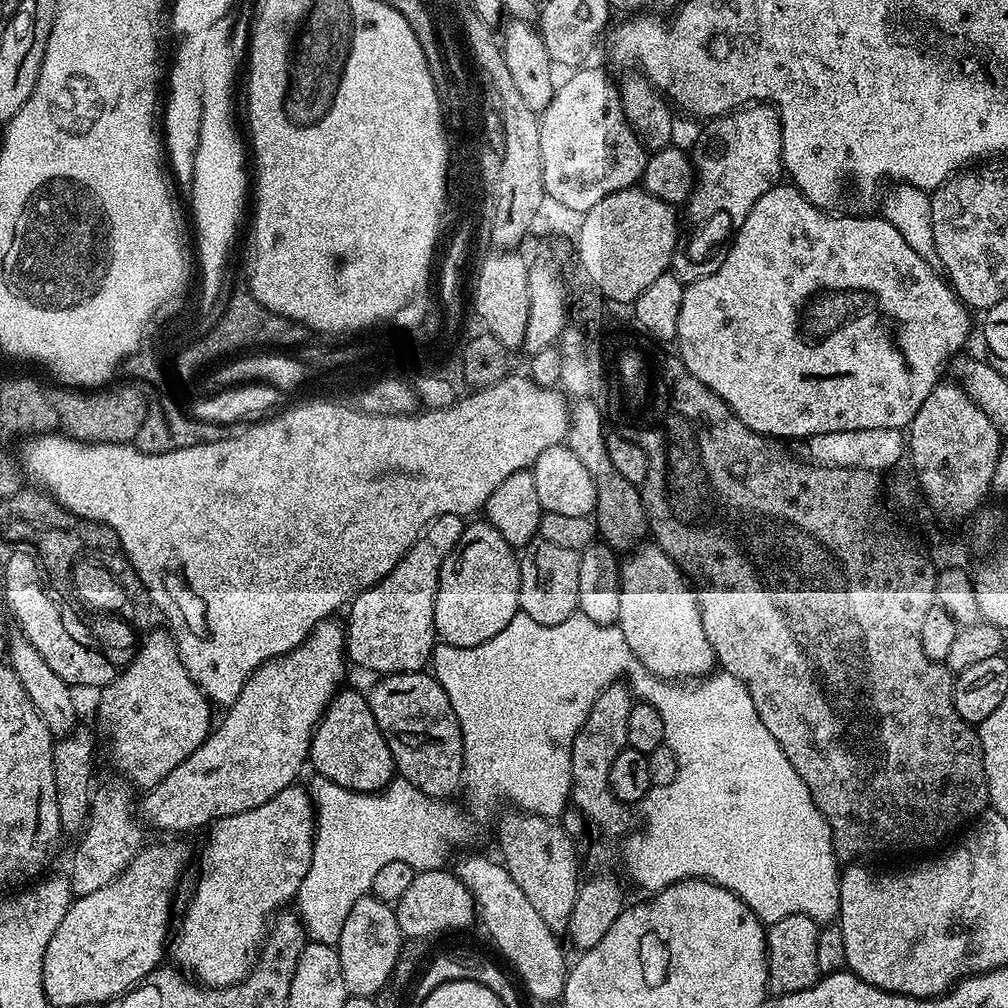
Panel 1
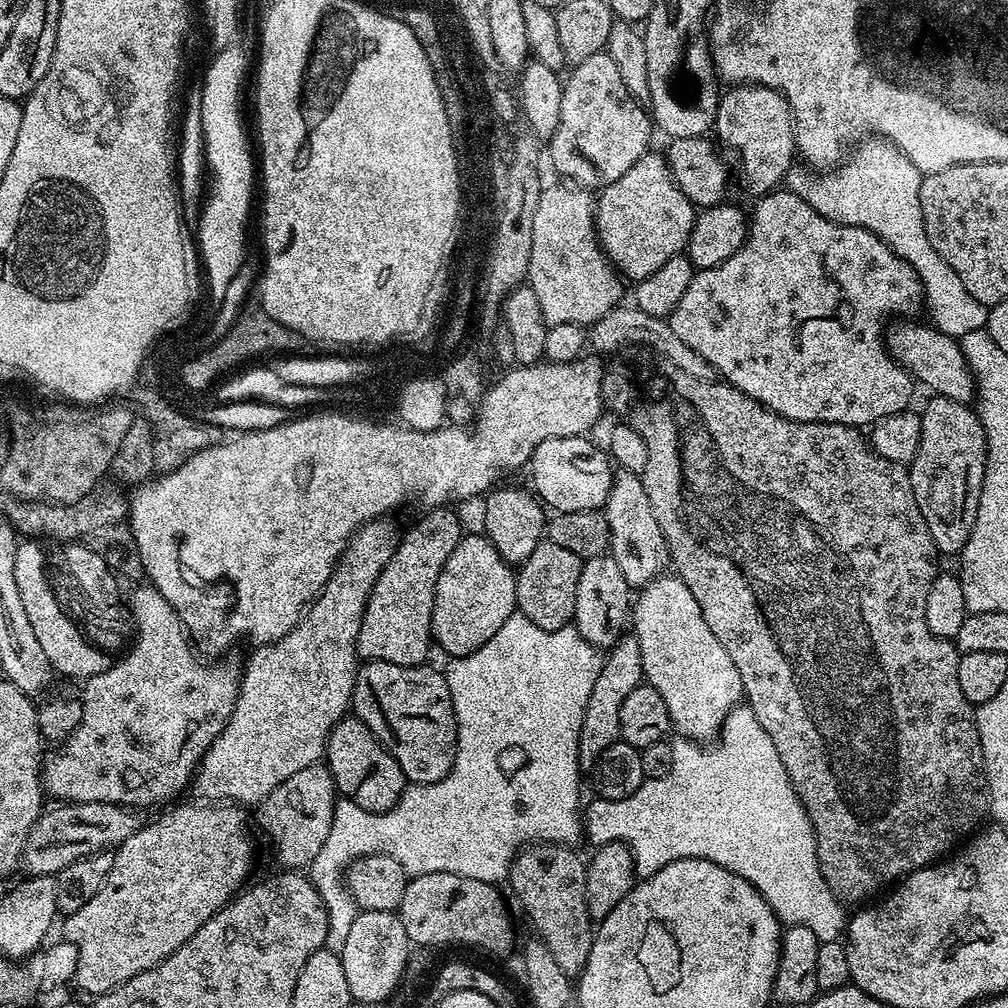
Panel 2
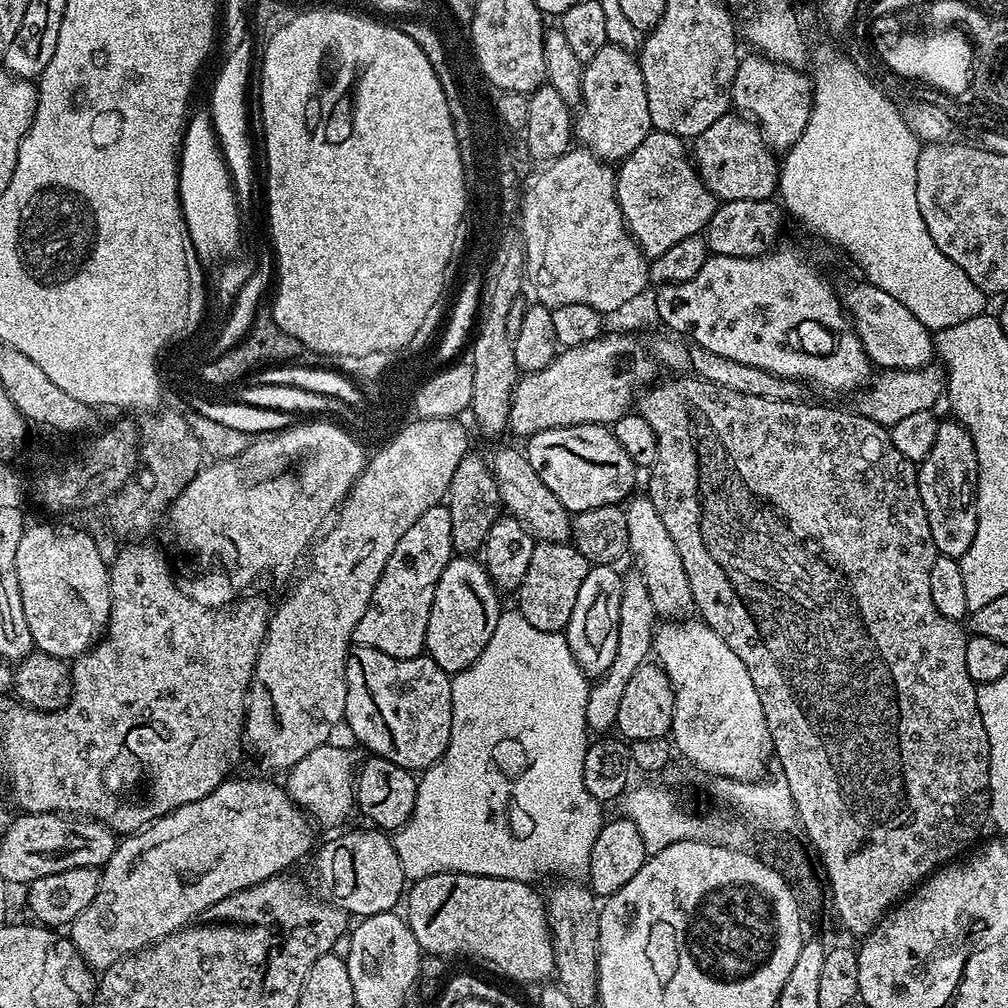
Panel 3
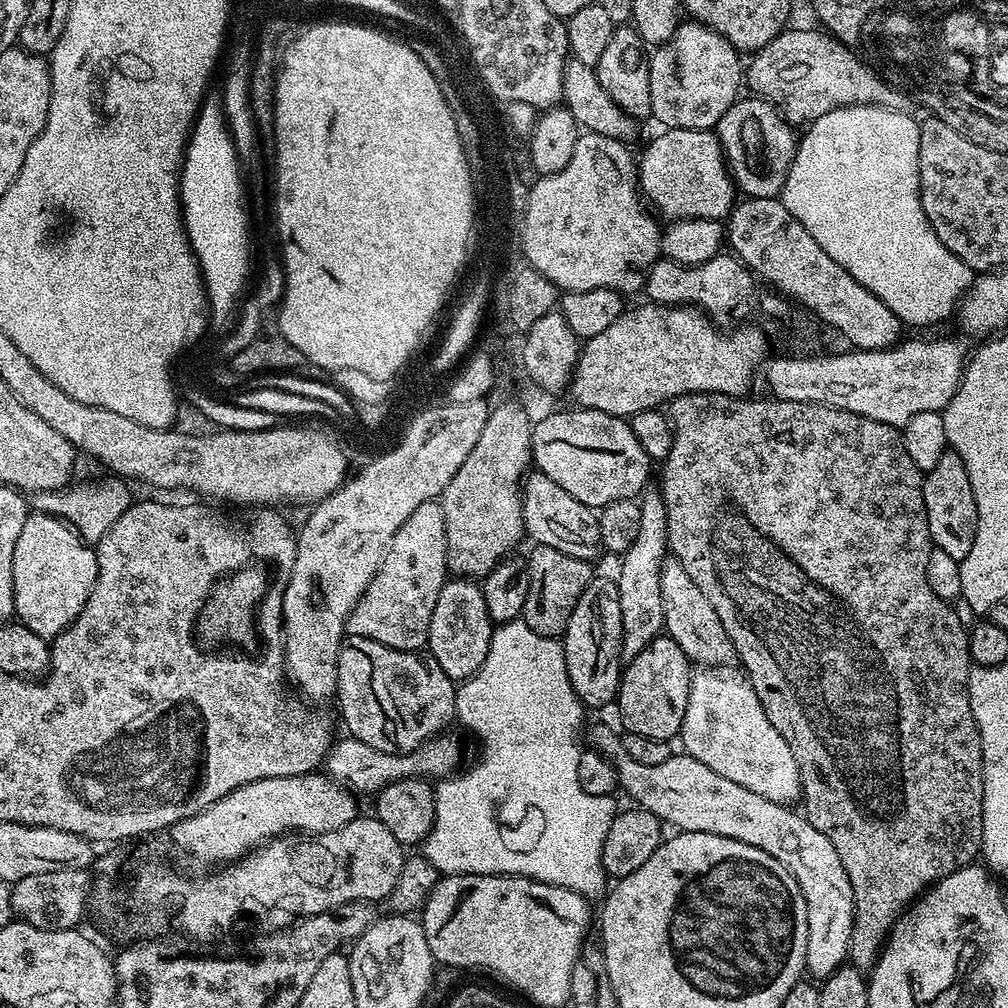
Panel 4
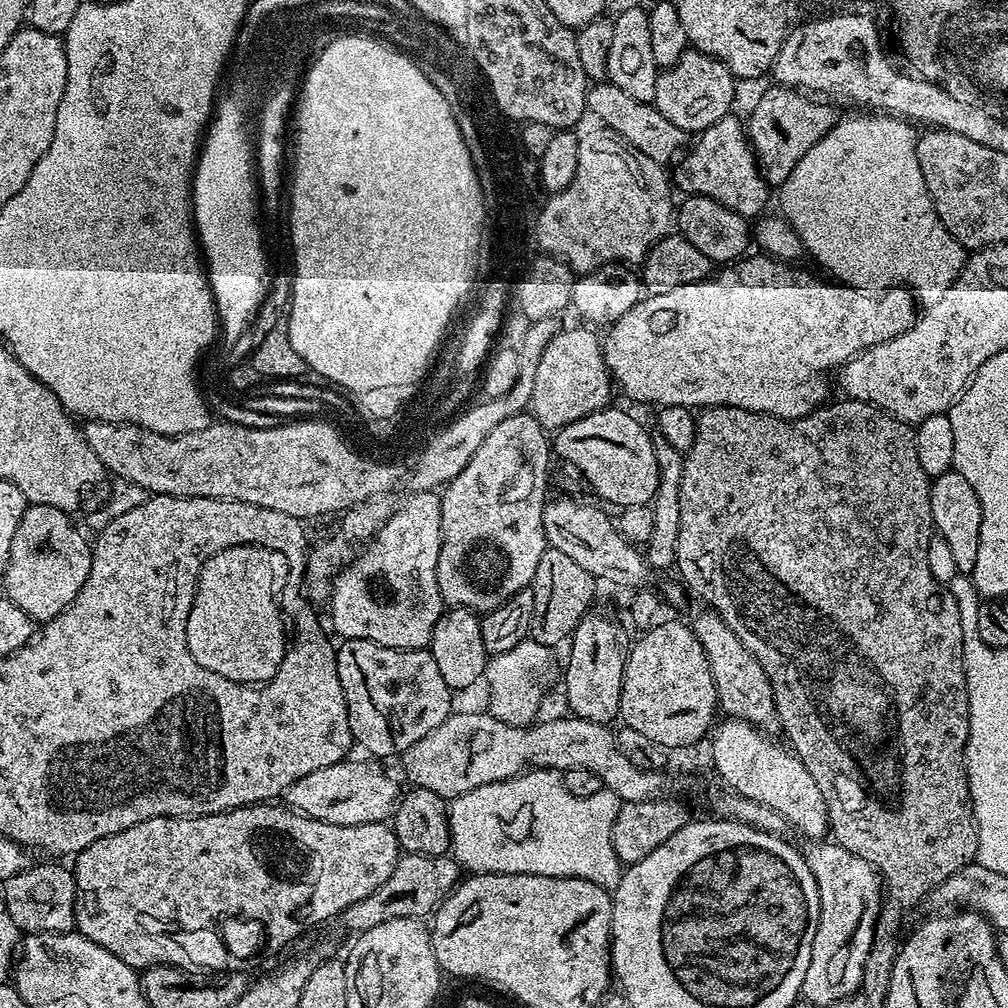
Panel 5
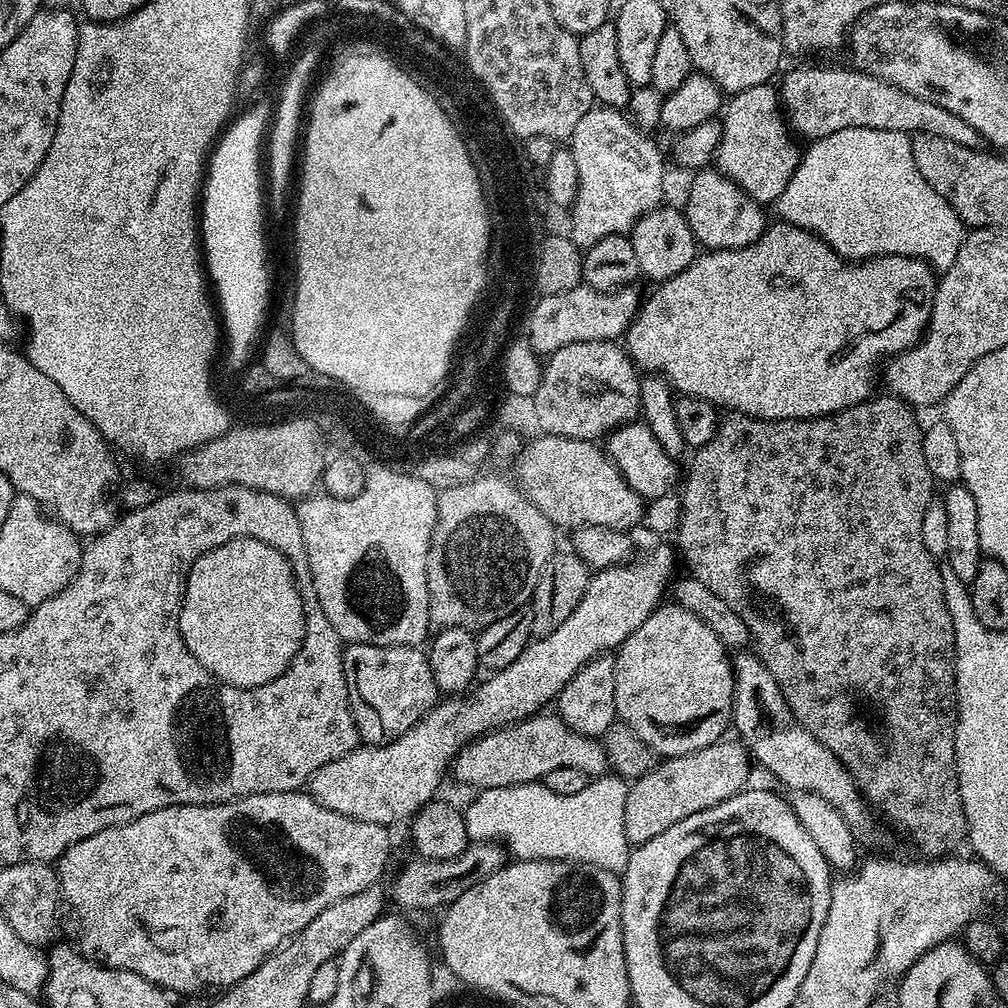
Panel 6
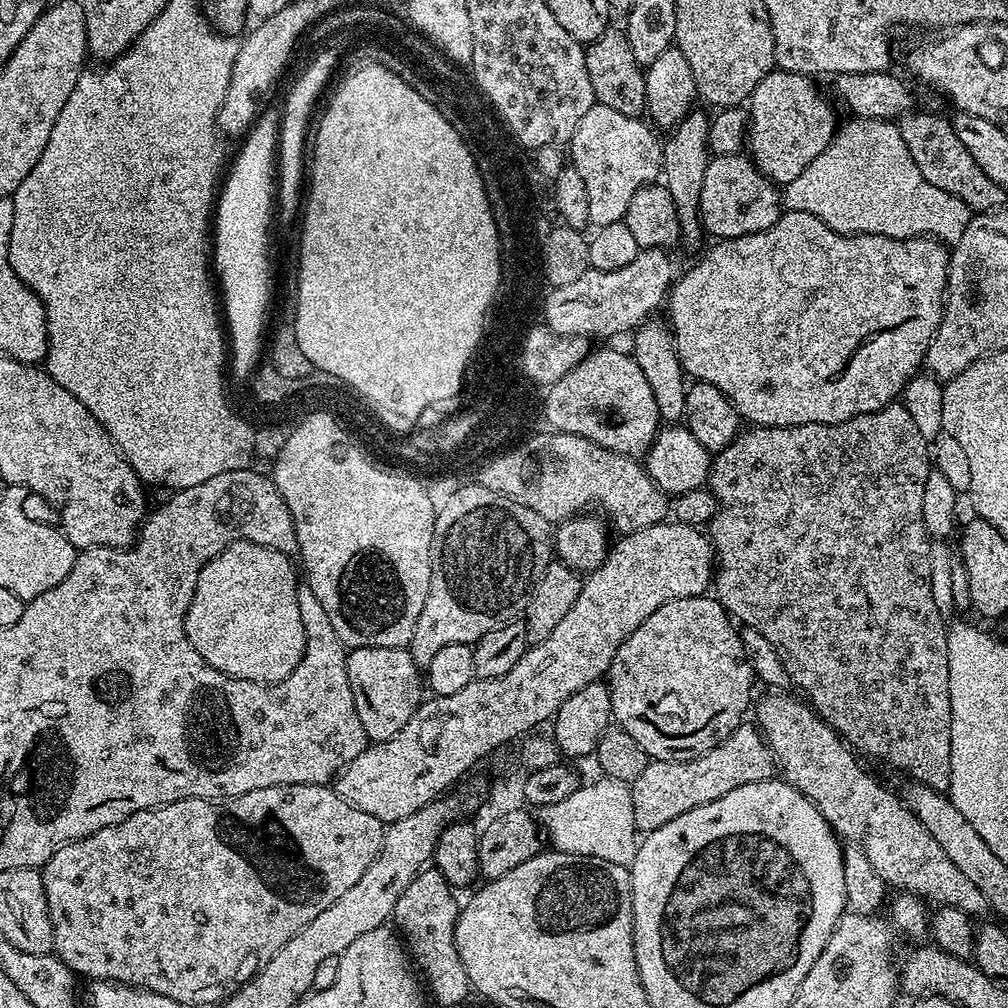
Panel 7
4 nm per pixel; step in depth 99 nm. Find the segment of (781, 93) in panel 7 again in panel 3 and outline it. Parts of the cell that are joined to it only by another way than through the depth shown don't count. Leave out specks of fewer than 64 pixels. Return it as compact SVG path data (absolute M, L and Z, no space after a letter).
M653 130L629 156L619 161L616 197L624 224L645 256L661 256L682 238L701 235L717 206L715 194L700 180L681 137Z

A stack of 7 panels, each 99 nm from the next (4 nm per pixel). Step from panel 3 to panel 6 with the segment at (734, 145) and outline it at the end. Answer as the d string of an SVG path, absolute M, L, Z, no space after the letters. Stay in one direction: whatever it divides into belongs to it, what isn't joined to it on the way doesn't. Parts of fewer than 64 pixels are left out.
M855 67L848 68L792 68L783 73L784 81L778 84L778 95L785 117L797 133L805 136L805 141L821 140L838 130L869 128L870 130L890 130L905 134L934 134L958 142L958 146L976 150L982 141L978 130L970 122L950 114L942 106L906 94L898 86L886 82L868 72Z

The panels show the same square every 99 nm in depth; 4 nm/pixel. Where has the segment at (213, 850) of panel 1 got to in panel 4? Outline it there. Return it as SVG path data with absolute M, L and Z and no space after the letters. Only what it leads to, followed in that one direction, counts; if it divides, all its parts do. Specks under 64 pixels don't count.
M437 734L421 744L419 748L414 748L411 752L403 754L374 750L374 746L366 746L366 742L361 740L337 739L328 749L326 772L337 784L344 785L353 794L361 794L360 792L366 791L367 788L383 790L386 785L393 784L396 780L403 780L405 776L415 776L417 778L450 776L461 767L460 744L454 737L444 735Z

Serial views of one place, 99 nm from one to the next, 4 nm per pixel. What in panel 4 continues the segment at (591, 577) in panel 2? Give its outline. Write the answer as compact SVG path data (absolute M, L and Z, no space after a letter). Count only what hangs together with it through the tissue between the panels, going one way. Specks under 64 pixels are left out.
M593 577L578 600L562 637L567 673L585 707L600 708L617 699L623 661L621 640L621 602L618 600L615 579Z

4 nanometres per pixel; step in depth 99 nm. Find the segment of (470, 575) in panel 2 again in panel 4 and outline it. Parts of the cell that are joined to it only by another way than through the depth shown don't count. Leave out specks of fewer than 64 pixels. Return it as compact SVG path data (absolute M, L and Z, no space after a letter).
M452 578L438 594L426 648L453 682L463 682L486 662L493 631L494 622L488 613L483 587L472 578Z

